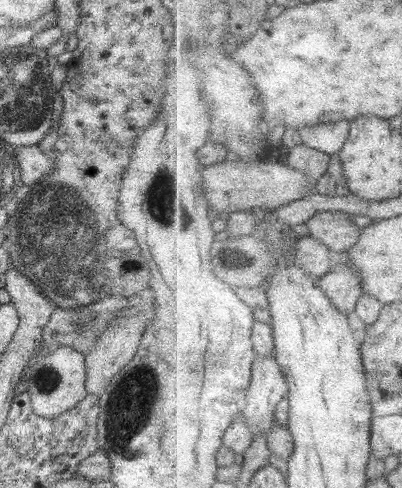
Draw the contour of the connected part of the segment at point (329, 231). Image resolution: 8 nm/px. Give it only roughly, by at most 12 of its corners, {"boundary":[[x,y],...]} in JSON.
{"boundary":[[319,212],[311,235],[336,254],[361,241],[362,228],[349,212]]}

